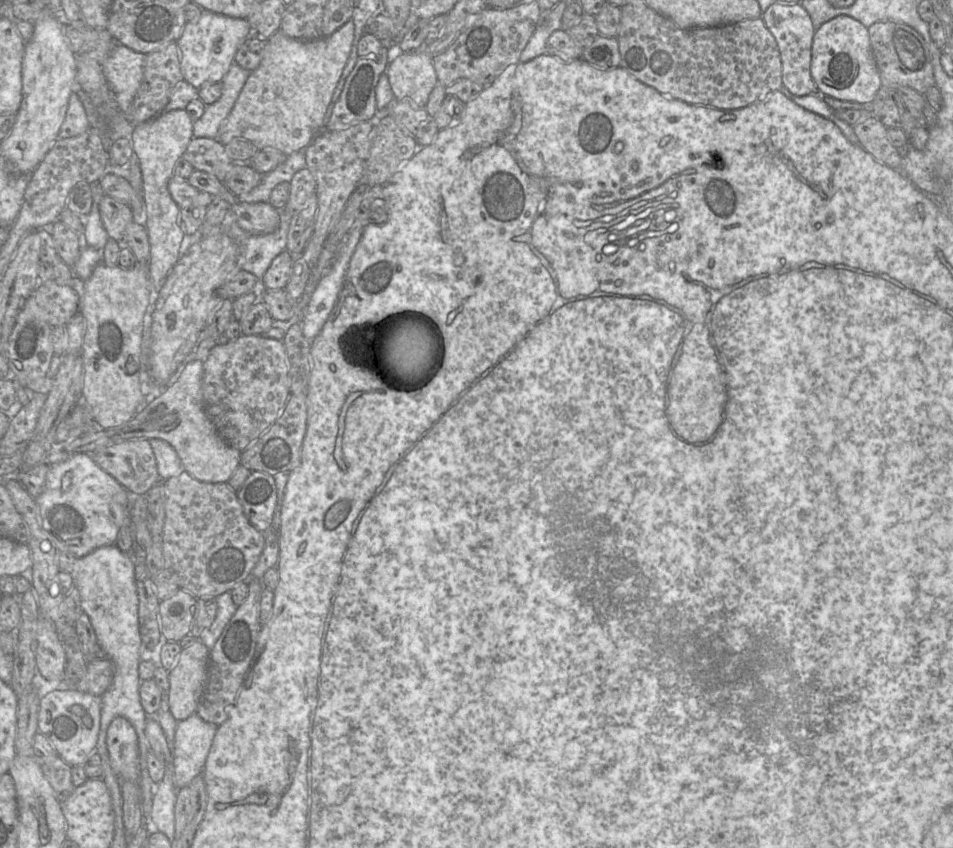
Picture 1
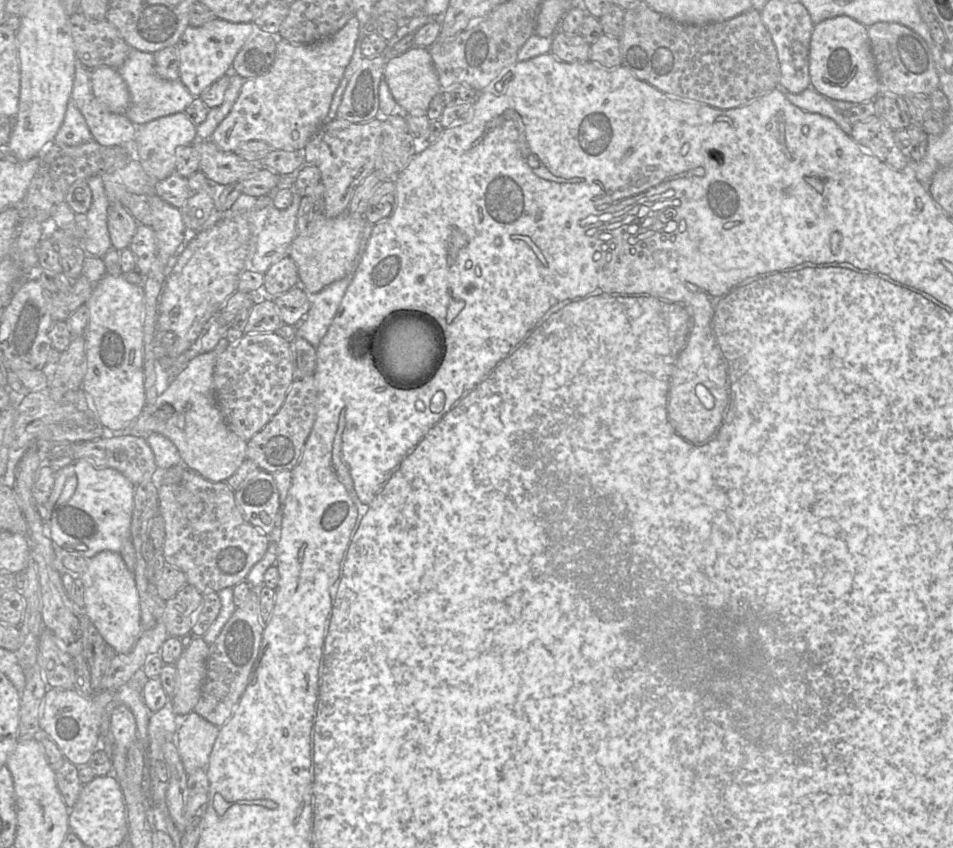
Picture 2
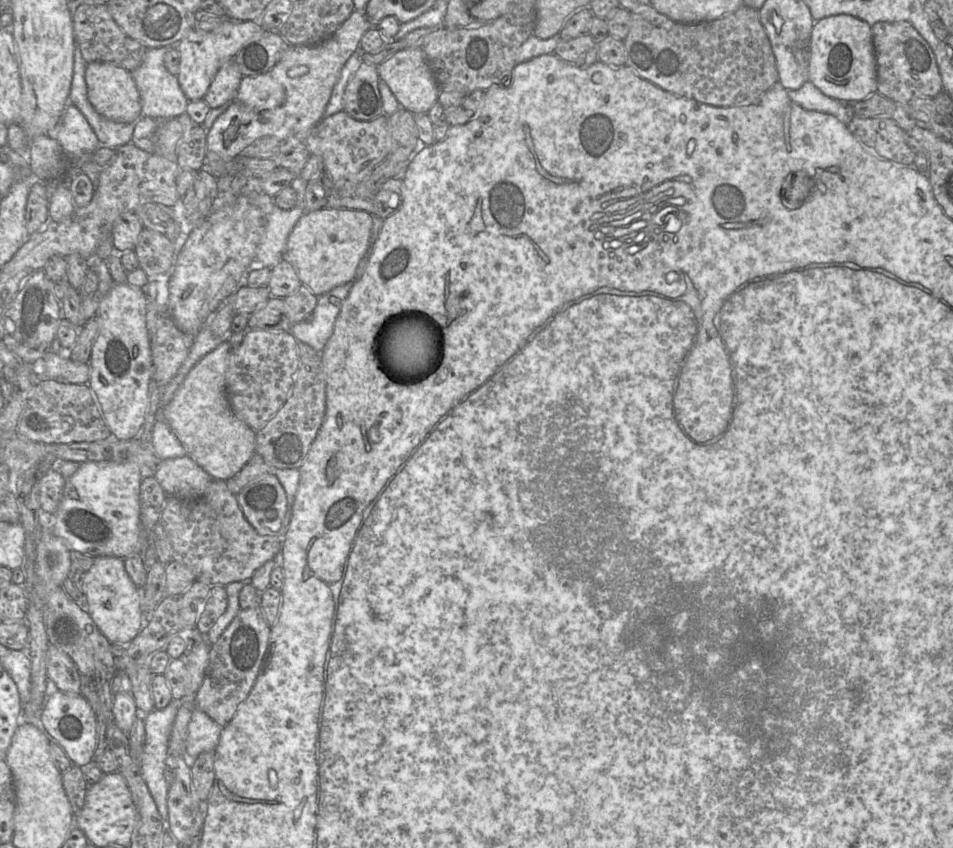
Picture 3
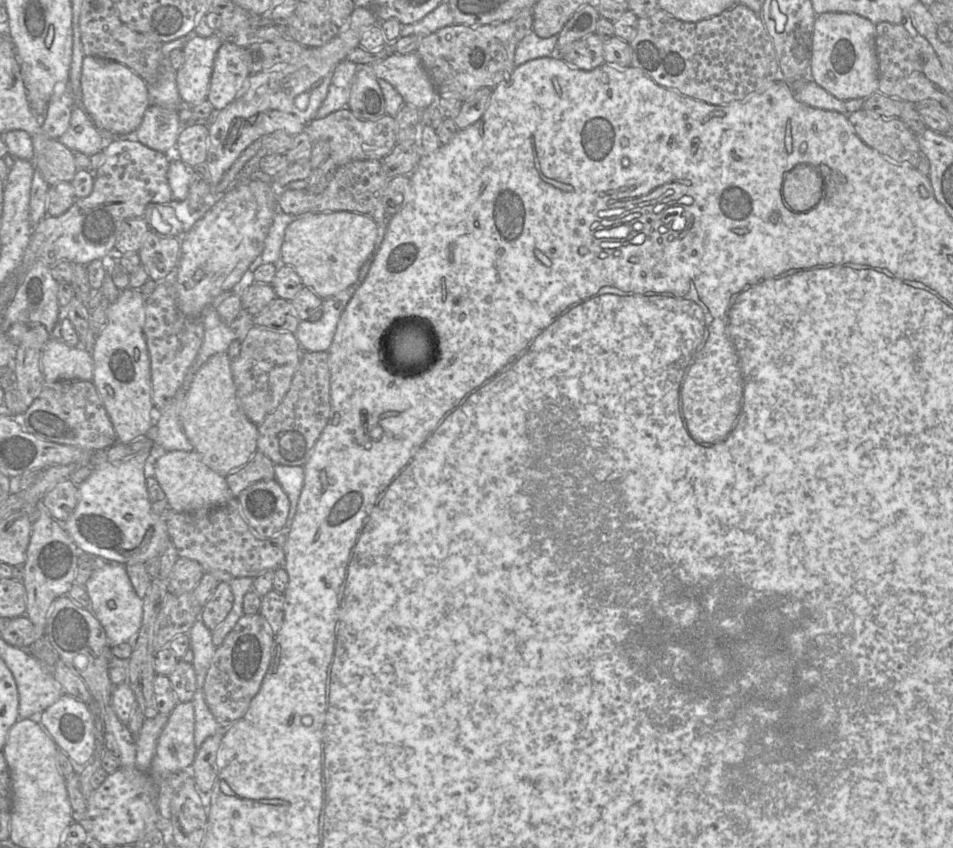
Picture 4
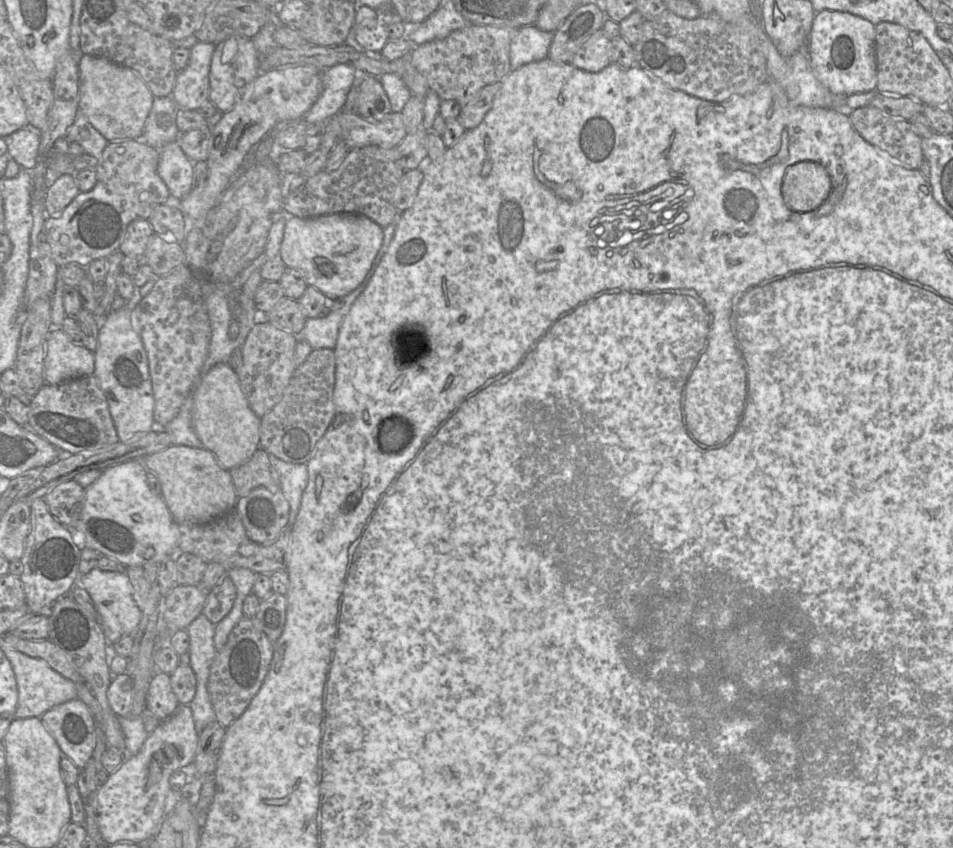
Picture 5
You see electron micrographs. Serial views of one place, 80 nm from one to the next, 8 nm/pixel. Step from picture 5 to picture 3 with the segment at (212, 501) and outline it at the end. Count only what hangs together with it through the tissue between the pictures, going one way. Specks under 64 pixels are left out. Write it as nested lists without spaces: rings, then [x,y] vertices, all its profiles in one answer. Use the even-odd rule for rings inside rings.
[[[188,455],[160,460],[157,465],[155,479],[167,496],[196,500],[201,498],[212,479]]]

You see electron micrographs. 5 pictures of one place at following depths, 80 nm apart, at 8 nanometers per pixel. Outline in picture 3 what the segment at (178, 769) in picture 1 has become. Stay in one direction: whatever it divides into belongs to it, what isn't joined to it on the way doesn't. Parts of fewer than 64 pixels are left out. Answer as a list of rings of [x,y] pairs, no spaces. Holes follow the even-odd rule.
[[[195,707],[188,725],[186,757],[193,760],[203,752],[215,751],[220,740],[221,730],[221,726]]]

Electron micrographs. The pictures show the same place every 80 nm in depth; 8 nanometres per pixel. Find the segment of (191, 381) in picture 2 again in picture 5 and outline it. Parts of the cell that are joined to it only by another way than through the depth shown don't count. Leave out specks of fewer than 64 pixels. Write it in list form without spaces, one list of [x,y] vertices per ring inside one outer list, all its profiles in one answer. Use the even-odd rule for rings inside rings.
[[[228,362],[216,364],[203,376],[194,395],[192,410],[196,436],[222,468],[231,470],[243,464],[260,448],[260,418],[251,410],[239,378]]]

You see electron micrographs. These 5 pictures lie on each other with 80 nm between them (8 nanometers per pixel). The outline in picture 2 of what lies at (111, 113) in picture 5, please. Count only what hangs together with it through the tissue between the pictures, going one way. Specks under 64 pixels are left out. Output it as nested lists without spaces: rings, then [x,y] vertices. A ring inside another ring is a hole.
[[[99,66],[91,70],[92,89],[99,102],[110,112],[125,114],[130,105],[128,87],[117,69]]]

